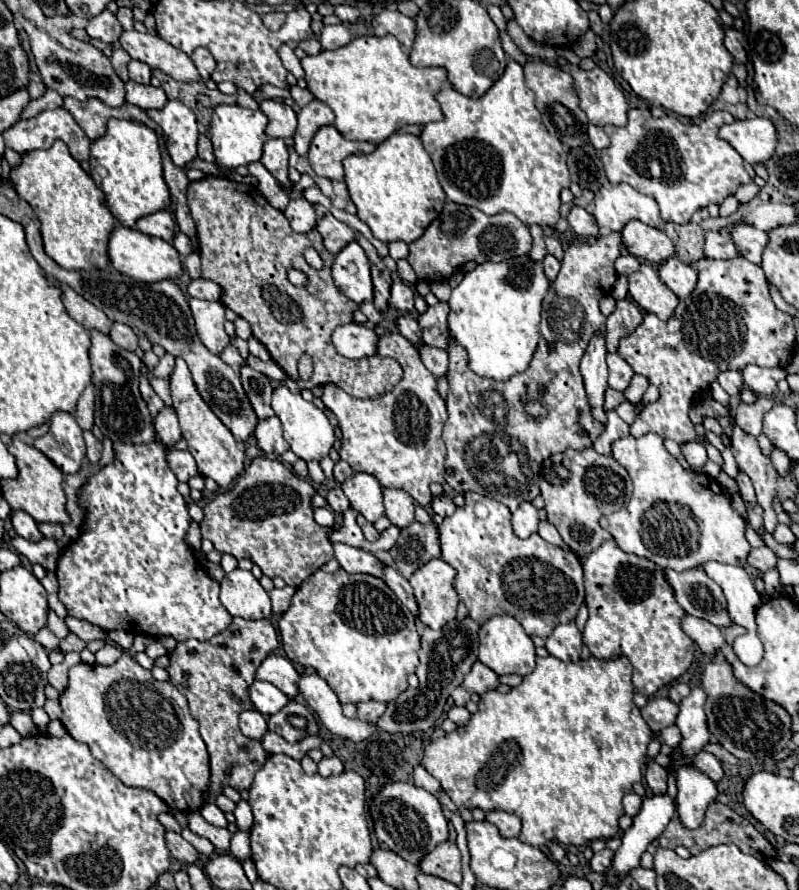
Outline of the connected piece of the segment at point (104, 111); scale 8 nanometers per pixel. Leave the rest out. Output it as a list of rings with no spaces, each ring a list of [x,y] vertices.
[[[65,98],[63,108],[73,114],[77,124],[83,128],[83,132],[91,140],[97,140],[97,138],[101,138],[105,134],[105,124],[107,124],[109,118],[127,118],[127,120],[143,122],[164,138],[162,129],[145,114],[145,110],[141,110],[139,106],[133,106],[133,104],[111,108],[111,106],[105,106],[103,102],[97,102],[97,100],[79,102],[75,98]]]

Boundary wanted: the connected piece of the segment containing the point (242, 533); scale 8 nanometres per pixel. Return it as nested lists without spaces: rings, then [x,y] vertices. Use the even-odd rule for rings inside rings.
[[[255,458],[249,470],[233,484],[233,488],[217,494],[203,508],[205,518],[201,522],[201,536],[211,540],[215,544],[215,550],[219,550],[221,554],[233,554],[237,560],[249,558],[263,570],[265,576],[279,576],[285,580],[285,584],[299,588],[305,582],[305,578],[309,578],[309,574],[317,572],[321,566],[333,560],[333,542],[329,540],[329,534],[337,526],[319,526],[313,520],[313,496],[313,486],[307,480],[293,474],[291,470],[287,470],[279,460]]]

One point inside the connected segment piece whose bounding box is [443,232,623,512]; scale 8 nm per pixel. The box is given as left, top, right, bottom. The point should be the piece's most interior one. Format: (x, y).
(497, 435)

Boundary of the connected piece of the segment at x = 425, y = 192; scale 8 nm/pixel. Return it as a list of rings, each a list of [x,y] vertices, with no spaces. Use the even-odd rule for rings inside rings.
[[[395,132],[371,154],[353,154],[345,158],[343,166],[345,184],[357,206],[357,216],[371,228],[373,236],[385,244],[395,240],[409,244],[421,238],[429,222],[443,210],[447,196],[419,136]]]

